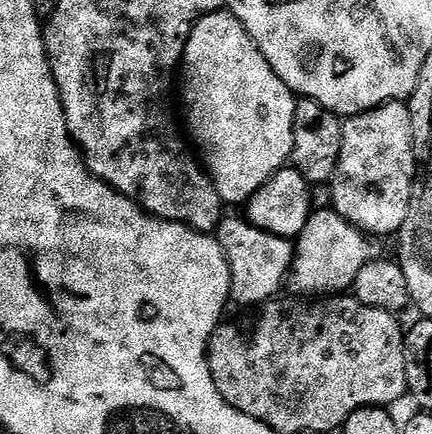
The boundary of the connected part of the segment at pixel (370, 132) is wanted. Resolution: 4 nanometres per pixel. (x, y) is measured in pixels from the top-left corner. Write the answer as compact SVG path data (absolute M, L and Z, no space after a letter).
M392 101L343 119L343 140L341 157L335 170L335 177L329 184L330 206L345 222L351 223L368 236L394 236L401 229L409 213L411 190L415 184L415 142L411 124L411 108L406 102Z

